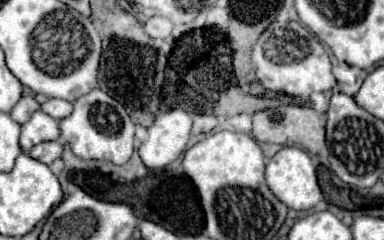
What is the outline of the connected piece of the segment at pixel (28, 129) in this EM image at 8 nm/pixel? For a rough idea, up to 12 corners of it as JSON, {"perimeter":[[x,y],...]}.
{"perimeter":[[35,111],[21,125],[23,151],[59,139],[59,121]]}

